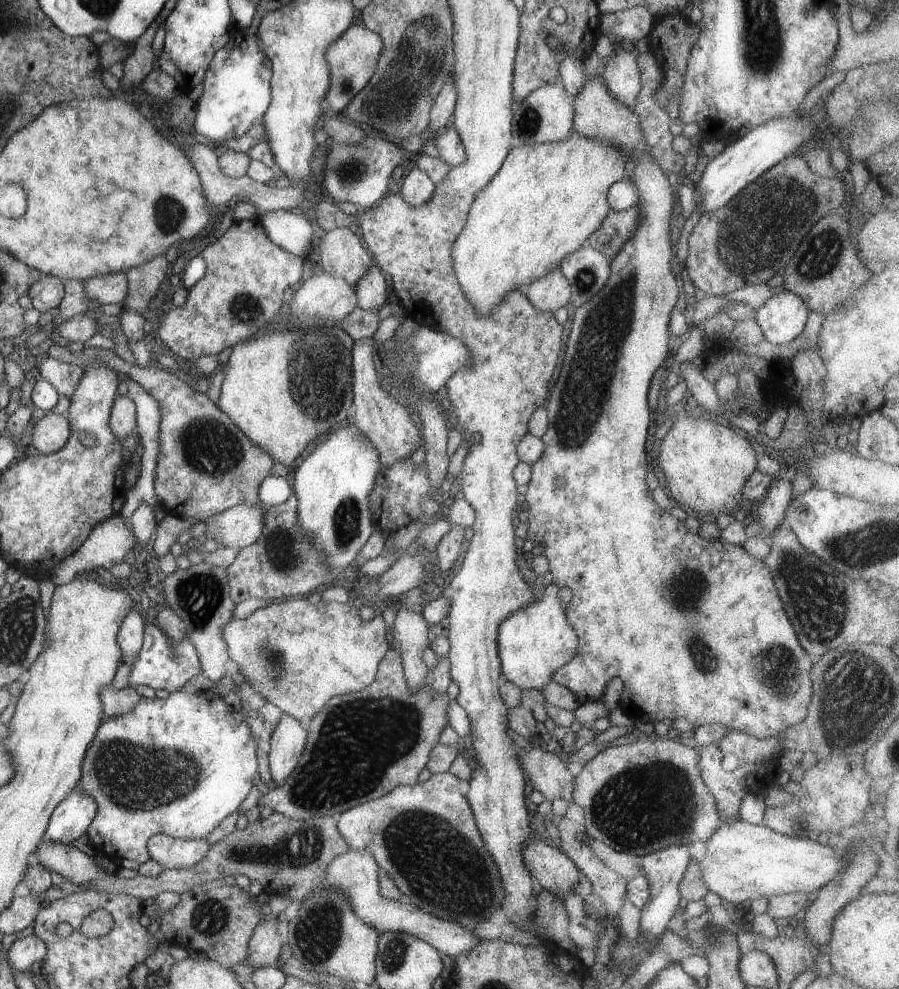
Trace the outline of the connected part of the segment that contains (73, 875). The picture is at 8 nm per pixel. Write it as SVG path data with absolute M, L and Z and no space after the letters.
M41 840L35 855L44 868L56 872L73 884L89 884L96 877L98 868L92 857L70 844Z

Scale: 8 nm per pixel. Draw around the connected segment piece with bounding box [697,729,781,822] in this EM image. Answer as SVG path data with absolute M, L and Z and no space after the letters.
M729 729L719 740L699 747L697 766L703 783L714 797L720 821L736 822L741 800L754 789L763 786L767 762L771 762L771 757L779 757L781 754L777 753L777 742L777 735L759 740Z

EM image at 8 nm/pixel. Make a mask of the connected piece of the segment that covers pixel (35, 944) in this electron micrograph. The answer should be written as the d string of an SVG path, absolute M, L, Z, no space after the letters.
M32 932L31 934L16 939L9 950L7 958L9 962L19 970L19 972L28 971L28 969L45 958L47 948L41 938Z

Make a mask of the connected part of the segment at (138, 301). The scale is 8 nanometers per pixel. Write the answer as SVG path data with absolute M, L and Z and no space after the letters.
M155 256L137 267L126 271L127 294L124 309L144 315L149 300L161 293L168 276L167 262L163 256Z

